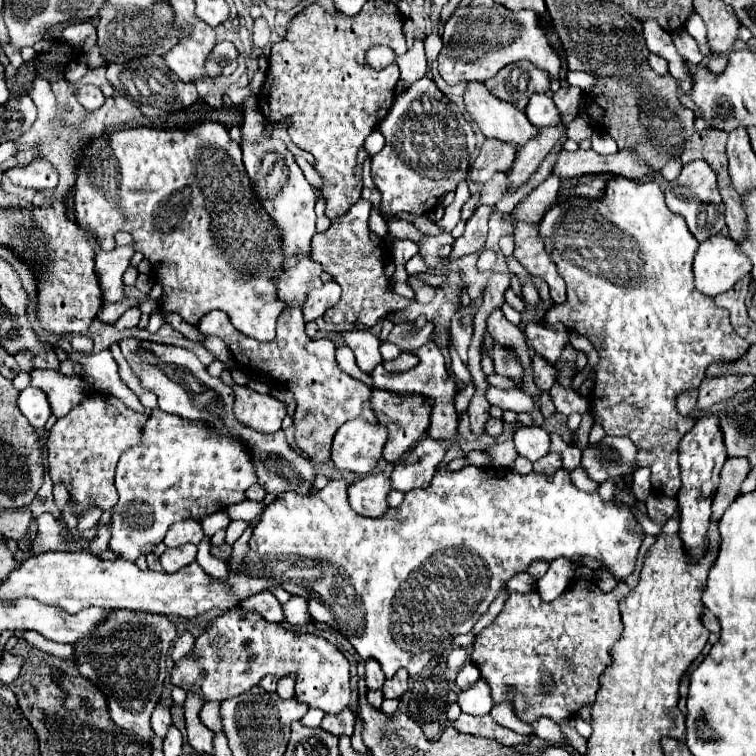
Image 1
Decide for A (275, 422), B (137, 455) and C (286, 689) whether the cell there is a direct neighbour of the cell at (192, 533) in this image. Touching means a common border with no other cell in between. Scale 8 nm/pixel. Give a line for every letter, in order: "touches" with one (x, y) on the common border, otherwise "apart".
A: apart
B: touches (177, 522)
C: apart

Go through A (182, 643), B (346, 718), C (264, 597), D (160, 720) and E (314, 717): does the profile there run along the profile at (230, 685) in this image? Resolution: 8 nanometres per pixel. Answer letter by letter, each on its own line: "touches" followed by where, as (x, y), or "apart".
A: touches (189, 654)
B: touches (336, 715)
C: touches (259, 615)
D: apart
E: touches (318, 709)

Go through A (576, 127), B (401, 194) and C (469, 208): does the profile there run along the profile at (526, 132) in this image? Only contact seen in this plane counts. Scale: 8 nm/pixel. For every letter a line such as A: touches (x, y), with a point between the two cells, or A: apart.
A: apart
B: touches (467, 116)
C: apart

